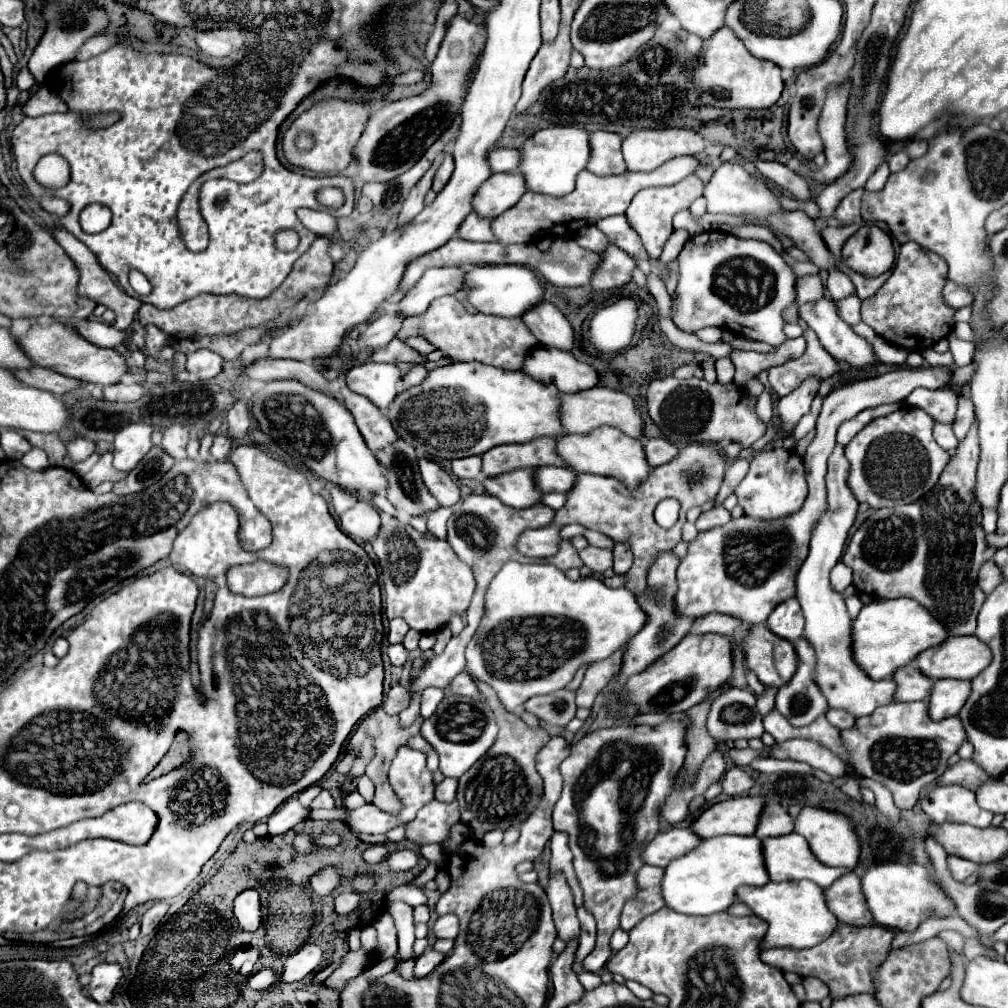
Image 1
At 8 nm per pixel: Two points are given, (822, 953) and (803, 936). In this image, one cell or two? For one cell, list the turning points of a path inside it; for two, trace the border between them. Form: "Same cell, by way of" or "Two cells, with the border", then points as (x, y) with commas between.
Two cells, with the border (760, 951), (771, 948), (792, 948), (793, 950), (813, 948), (813, 946), (828, 940), (840, 923)

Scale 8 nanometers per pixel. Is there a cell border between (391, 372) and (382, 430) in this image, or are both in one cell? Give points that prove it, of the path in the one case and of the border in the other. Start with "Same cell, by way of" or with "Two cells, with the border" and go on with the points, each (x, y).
Two cells, with the border (346, 370), (344, 381), (349, 390), (356, 392), (358, 395), (365, 396), (377, 408), (386, 411)

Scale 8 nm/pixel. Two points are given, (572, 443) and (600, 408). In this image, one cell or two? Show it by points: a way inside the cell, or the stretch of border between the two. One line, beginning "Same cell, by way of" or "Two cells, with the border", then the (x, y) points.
Two cells, with the border (566, 433), (586, 434), (589, 433), (591, 430), (594, 430), (595, 428), (610, 426), (613, 428), (618, 428), (627, 436), (643, 439)

